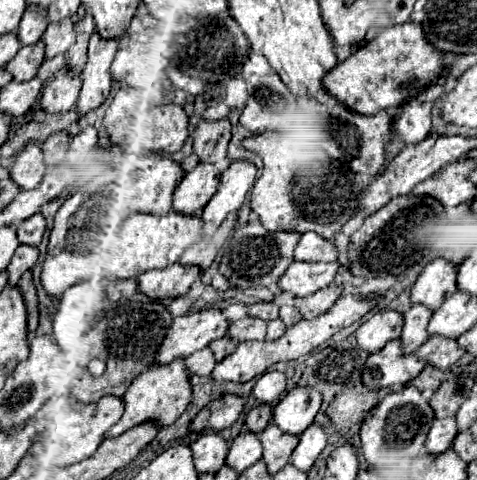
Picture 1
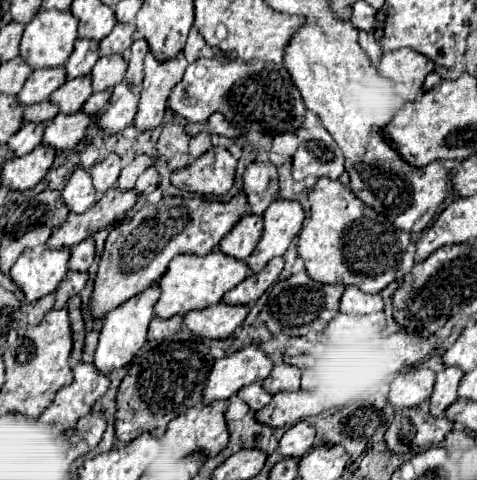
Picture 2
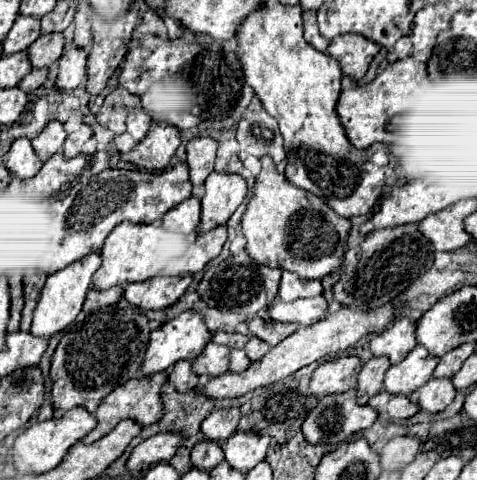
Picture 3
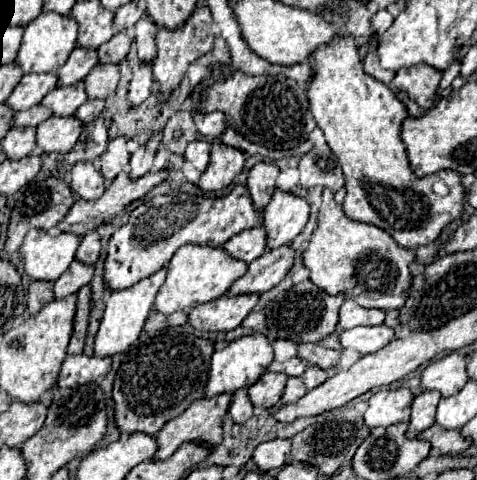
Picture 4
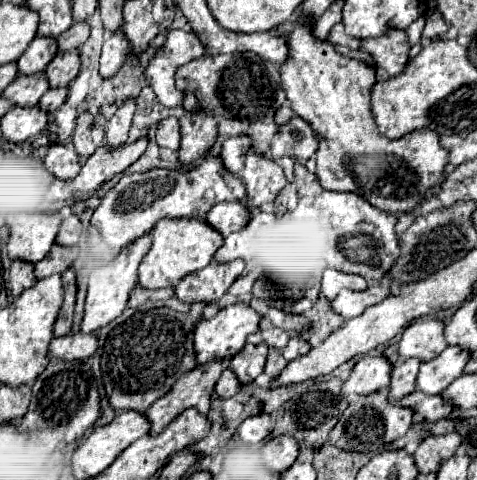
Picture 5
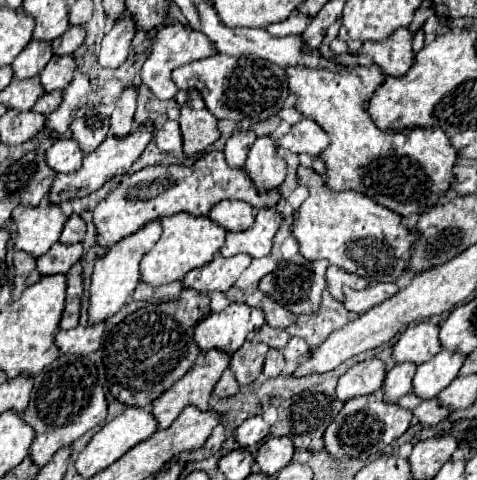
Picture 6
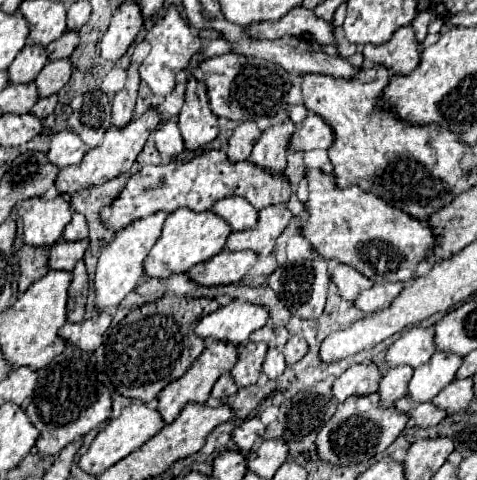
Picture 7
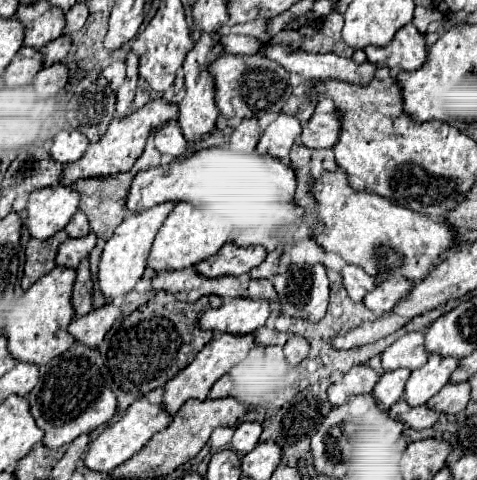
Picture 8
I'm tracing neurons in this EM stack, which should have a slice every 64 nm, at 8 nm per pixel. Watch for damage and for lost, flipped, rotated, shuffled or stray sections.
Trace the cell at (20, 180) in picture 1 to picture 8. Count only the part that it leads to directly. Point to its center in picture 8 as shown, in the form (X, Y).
(69, 145)

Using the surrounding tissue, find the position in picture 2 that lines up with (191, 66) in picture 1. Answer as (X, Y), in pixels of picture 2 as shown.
(240, 114)

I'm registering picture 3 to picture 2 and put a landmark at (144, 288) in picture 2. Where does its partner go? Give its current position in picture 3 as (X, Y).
(79, 262)

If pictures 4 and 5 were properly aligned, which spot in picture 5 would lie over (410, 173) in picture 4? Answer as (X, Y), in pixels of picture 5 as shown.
(380, 138)

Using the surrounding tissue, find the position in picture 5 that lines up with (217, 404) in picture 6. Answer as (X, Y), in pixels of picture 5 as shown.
(217, 404)

